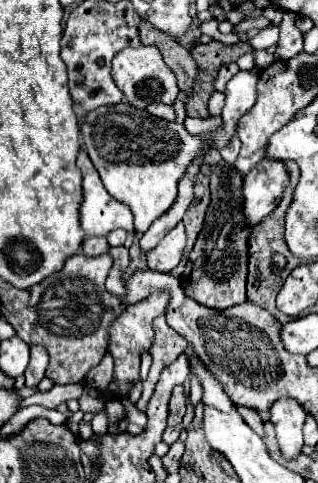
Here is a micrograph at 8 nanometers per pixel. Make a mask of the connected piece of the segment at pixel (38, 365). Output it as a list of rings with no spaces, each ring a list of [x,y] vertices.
[[[32,345],[30,347],[30,363],[28,363],[26,371],[24,371],[26,387],[36,387],[40,383],[40,379],[44,377],[46,365],[48,365],[48,353],[44,351],[44,347]]]

